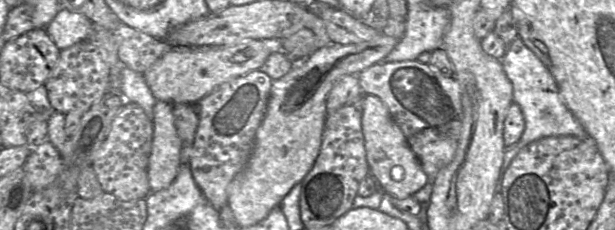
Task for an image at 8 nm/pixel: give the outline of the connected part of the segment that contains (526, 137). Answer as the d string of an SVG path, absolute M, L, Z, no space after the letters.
M520 38L514 39L502 58L503 70L513 86L513 103L520 106L525 120L525 129L517 143L506 148L500 176L494 196L501 192L504 173L517 154L532 142L545 137L574 136L590 137L578 119L566 107L557 83L544 63L529 49Z

